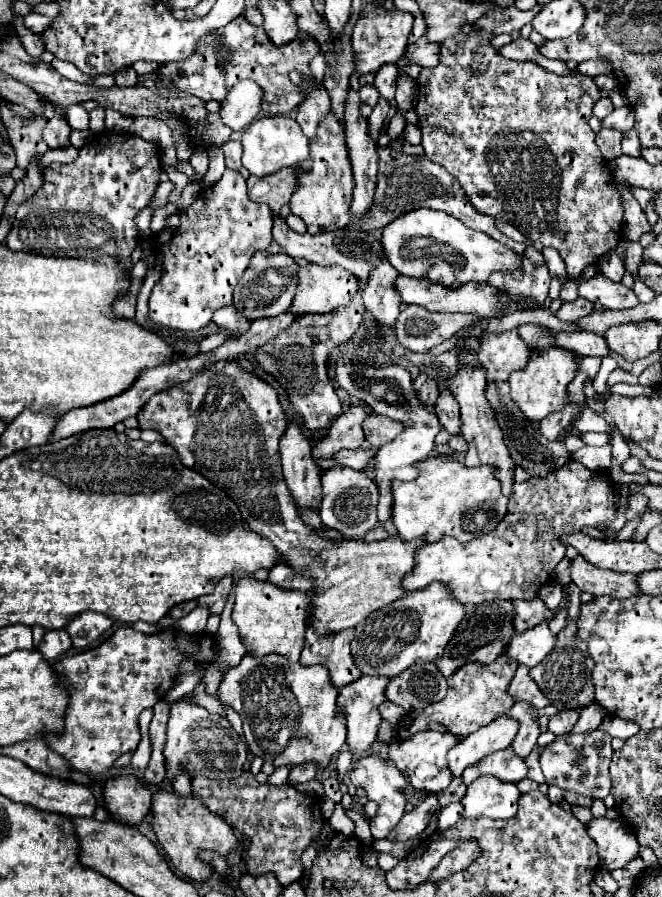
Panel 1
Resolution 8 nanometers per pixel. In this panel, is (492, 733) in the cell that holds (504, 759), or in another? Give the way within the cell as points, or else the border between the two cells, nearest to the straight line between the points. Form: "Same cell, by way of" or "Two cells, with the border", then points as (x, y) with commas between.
Two cells, with the border (462, 777), (463, 772), (468, 767), (477, 765), (481, 760), (486, 759), (487, 756), (499, 750), (511, 747)

